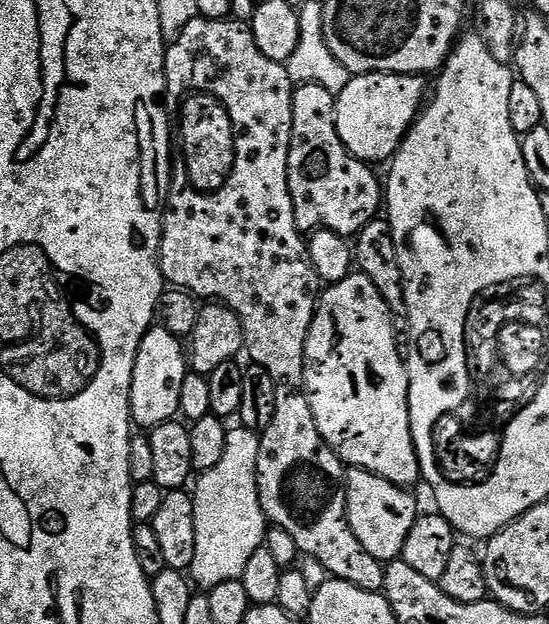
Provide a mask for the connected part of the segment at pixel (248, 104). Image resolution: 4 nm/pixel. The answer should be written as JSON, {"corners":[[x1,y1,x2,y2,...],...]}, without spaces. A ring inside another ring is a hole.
{"corners":[[198,17,193,19,191,25,187,25,187,29,183,29,183,33,179,33,179,37,172,40,165,48,165,86,170,96,173,94,181,97,186,93,205,92,208,95,213,95,216,99,220,99,221,103,226,107,226,111,233,122,233,128,236,131,234,165,226,178,226,183,217,191,208,193,198,191,189,181,188,170,184,162,177,161,172,164,169,176,169,198,164,200,163,218,161,220,161,276,165,278,165,282,170,288,190,291,192,295,197,296,198,300,216,301,225,304,226,307,230,307,241,319,243,333,245,334,245,351,247,355,253,358,250,360,256,366,267,369,267,373,271,373,271,381,275,381,277,386,275,405,277,408,271,425,267,425,267,429,260,432,261,444,259,445,259,461,257,462,257,492,259,493,259,501,266,520,272,526,284,529,295,540,298,552,302,556,310,555,315,557,332,578,347,581,364,591,384,592,385,568,382,560,371,557,371,553,367,553,367,549,363,549,363,545,359,545,359,537,355,537,355,533,351,533,351,525,347,521,346,464,342,463,340,457,323,441,309,408,309,398,306,397,303,390,305,385,307,333,311,329,311,321,317,308,317,294,322,290,323,284,309,260,309,249,306,240,303,238,303,233,297,227,295,209,291,205,291,193,289,192,289,150,291,149,291,133,293,132,293,93,295,84,291,81,284,63,276,63,271,61,271,57,263,57,263,53,259,53,259,45,255,45,253,28,250,24,240,23,240,21,232,17,227,19,203,19]]}

